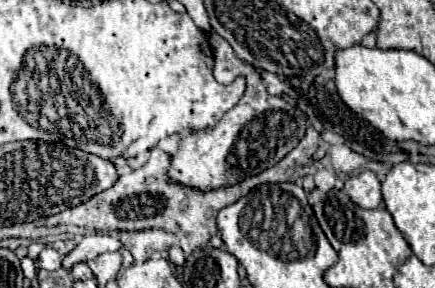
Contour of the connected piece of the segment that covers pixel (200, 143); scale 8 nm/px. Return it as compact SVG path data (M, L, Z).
M214 30L208 32L210 46L214 50L214 76L216 78L236 78L242 74L246 78L246 92L240 102L222 116L214 128L194 130L180 140L180 150L172 156L170 178L174 182L210 190L220 186L236 184L248 176L260 174L262 170L280 162L304 136L308 120L302 116L302 110L292 106L282 96L270 96L264 80L260 78L254 66L240 62L234 52L228 48L228 42L220 38Z

